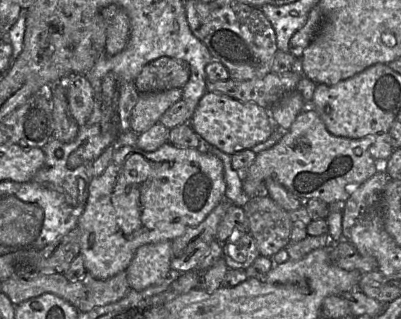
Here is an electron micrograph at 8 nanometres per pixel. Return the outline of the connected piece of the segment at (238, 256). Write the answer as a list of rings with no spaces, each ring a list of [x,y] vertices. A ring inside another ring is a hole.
[[[250,233],[238,234],[223,244],[224,255],[229,269],[246,269],[260,255],[256,240]]]

